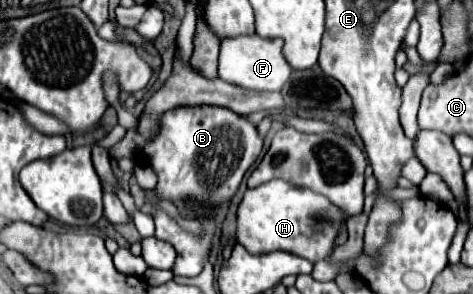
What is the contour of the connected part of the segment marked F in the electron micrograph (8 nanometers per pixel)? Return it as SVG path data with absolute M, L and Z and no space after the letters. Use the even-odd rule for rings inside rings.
M257 34L223 38L219 54L219 78L249 90L281 90L287 82L287 76L291 76L291 66L287 64L281 48L281 38L261 38Z

